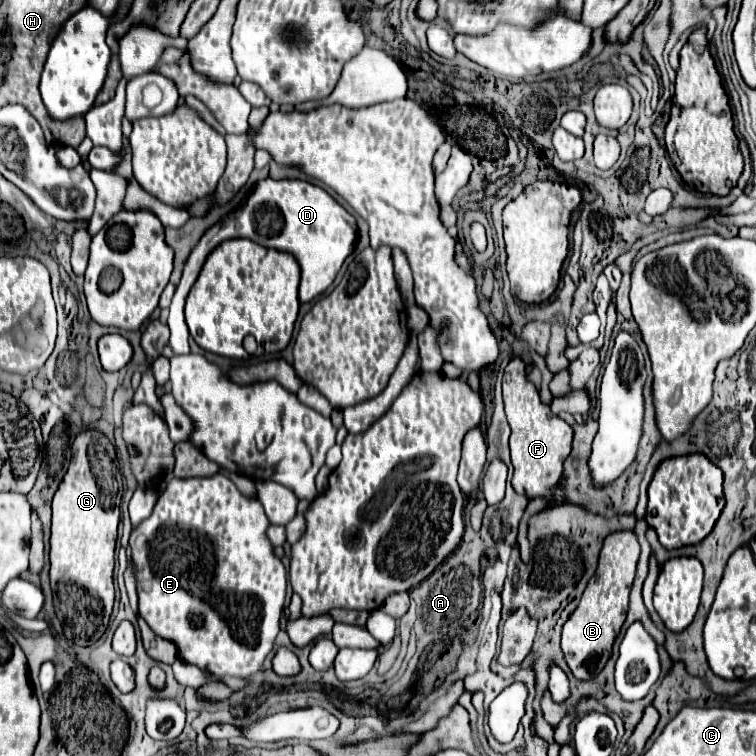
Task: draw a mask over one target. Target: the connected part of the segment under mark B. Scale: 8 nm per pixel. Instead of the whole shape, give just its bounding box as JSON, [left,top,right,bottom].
[562,530,640,680]

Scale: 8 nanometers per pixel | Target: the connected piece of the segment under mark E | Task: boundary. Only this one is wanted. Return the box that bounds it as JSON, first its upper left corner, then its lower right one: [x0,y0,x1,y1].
[130,474,286,678]

